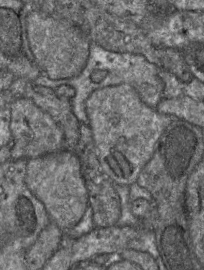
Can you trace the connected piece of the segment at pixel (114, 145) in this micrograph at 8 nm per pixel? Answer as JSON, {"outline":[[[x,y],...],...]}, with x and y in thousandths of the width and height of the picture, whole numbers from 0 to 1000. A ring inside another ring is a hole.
{"outline":[[[627,311],[466,333],[426,363],[417,407],[505,648],[559,681],[613,689],[672,670],[691,630],[745,585],[784,504],[853,441],[706,385],[672,337]]]}

